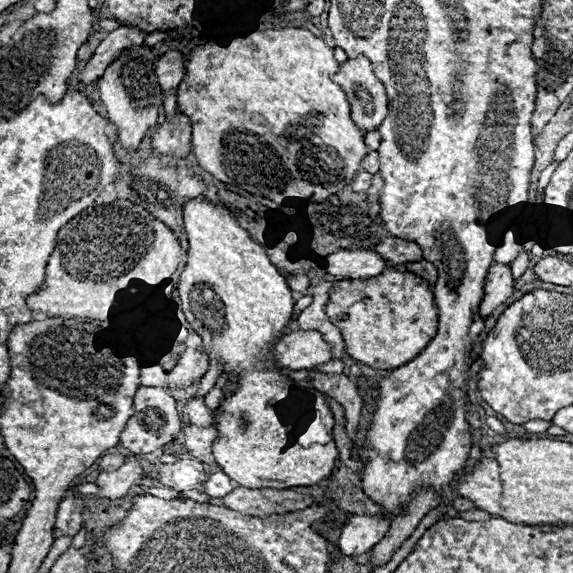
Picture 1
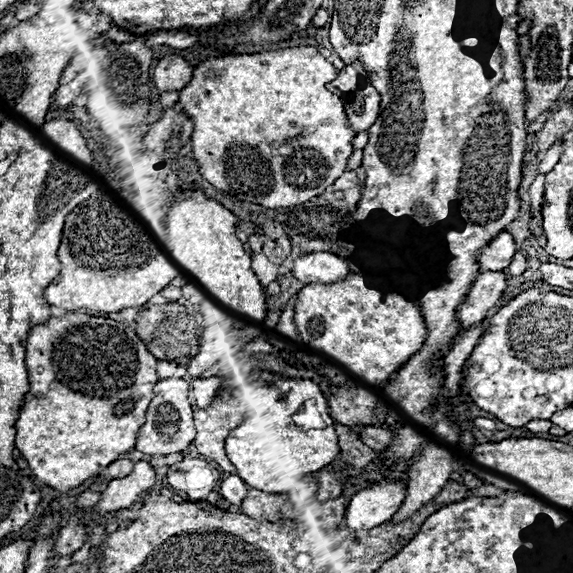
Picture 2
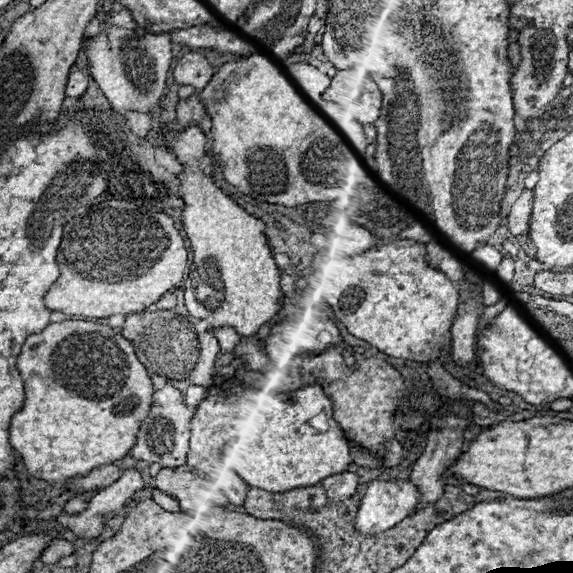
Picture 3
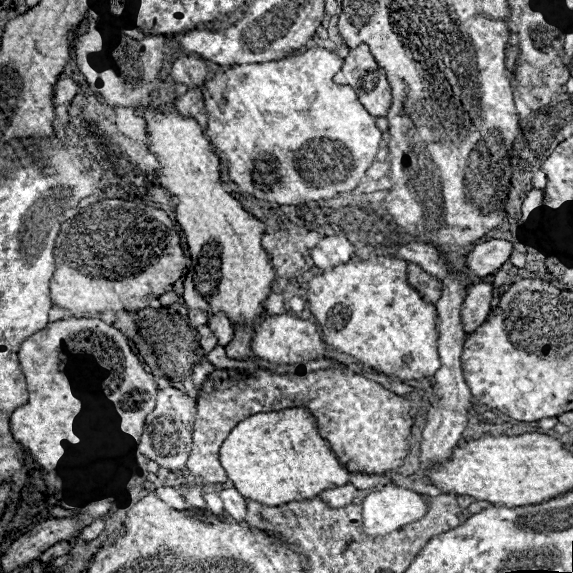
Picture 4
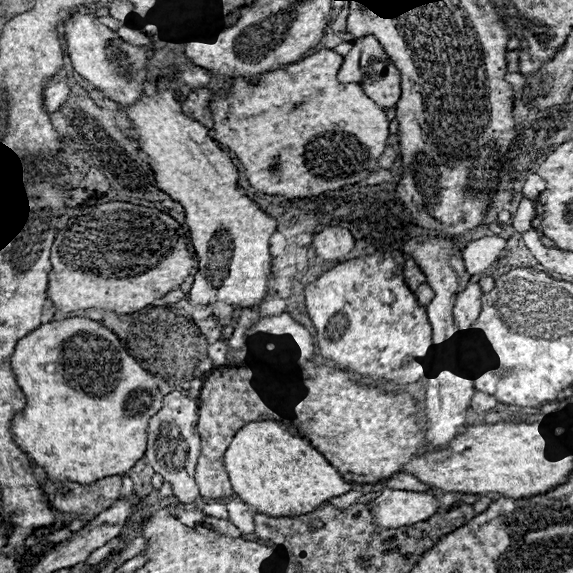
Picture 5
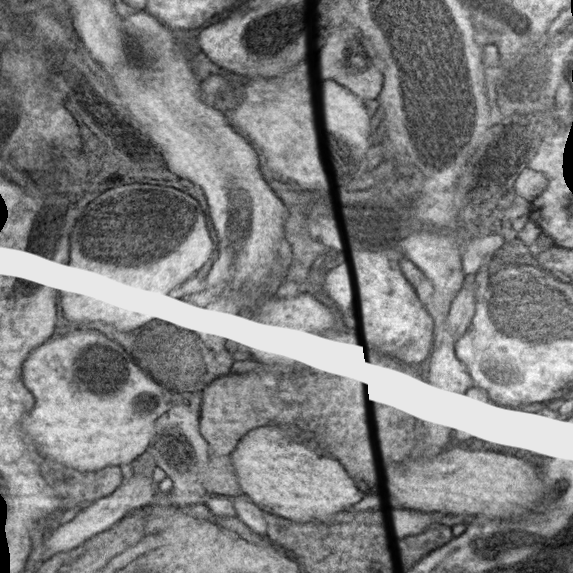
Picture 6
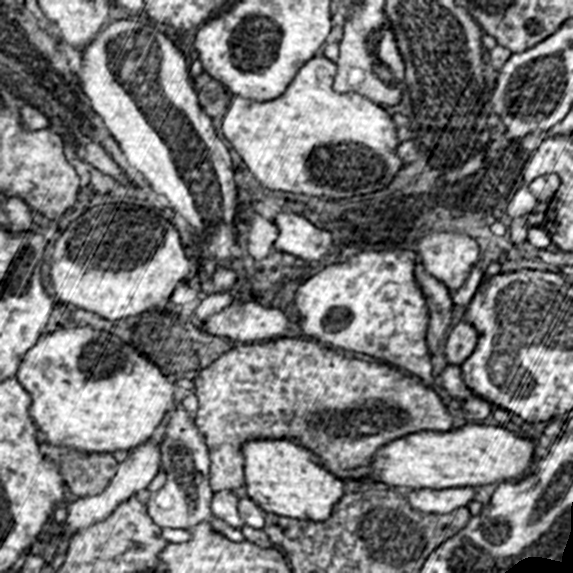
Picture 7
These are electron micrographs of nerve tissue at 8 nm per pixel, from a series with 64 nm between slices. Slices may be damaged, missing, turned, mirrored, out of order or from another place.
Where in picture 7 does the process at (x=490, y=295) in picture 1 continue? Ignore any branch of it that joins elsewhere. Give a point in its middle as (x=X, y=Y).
(x=461, y=343)

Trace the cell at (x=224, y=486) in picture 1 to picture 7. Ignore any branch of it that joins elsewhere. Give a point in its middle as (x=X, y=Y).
(x=254, y=518)

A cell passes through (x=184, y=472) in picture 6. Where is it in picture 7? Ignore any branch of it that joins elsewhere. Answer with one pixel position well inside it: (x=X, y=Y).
(x=186, y=500)

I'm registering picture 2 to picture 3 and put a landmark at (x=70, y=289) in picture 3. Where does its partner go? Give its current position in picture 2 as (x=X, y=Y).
(x=73, y=283)

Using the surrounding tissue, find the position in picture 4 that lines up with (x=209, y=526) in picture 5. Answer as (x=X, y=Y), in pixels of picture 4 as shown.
(x=204, y=514)

